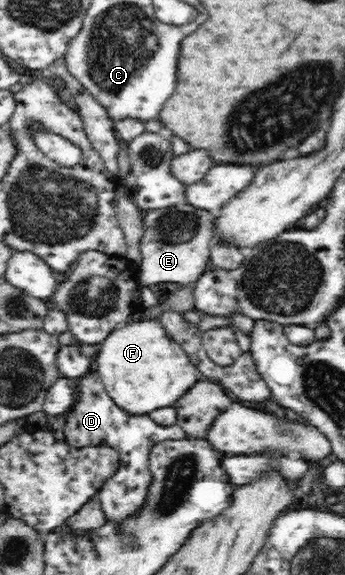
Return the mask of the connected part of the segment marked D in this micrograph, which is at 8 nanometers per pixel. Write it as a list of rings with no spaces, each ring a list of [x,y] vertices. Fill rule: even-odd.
[[[87,372],[76,380],[80,394],[66,417],[63,429],[65,440],[74,446],[99,446],[104,443],[119,454],[119,467],[100,487],[98,496],[107,521],[123,521],[124,517],[138,510],[145,501],[147,486],[152,480],[148,466],[154,445],[165,440],[187,437],[177,424],[169,427],[159,425],[148,414],[131,414],[123,411],[113,398],[109,397],[97,372]]]

